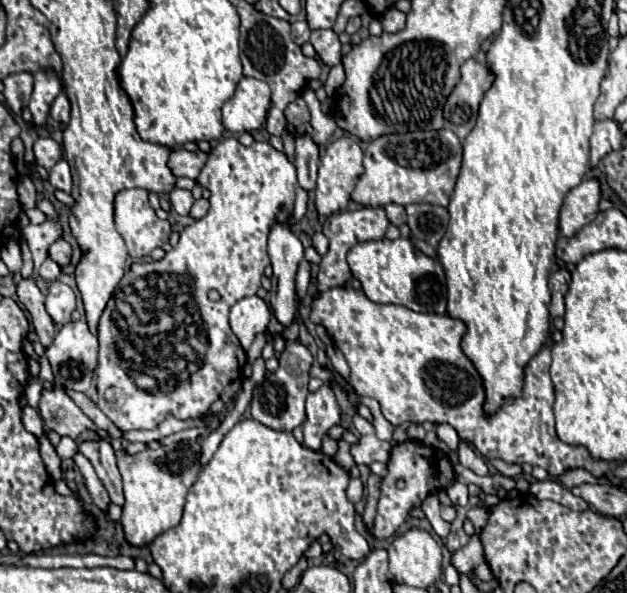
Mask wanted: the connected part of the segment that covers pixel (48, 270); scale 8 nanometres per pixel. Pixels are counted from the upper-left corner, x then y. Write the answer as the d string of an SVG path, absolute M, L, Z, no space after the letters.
M48 258L48 260L42 264L42 268L40 268L40 276L42 276L46 282L52 282L52 280L56 280L56 278L60 276L60 266L58 266L52 258Z

